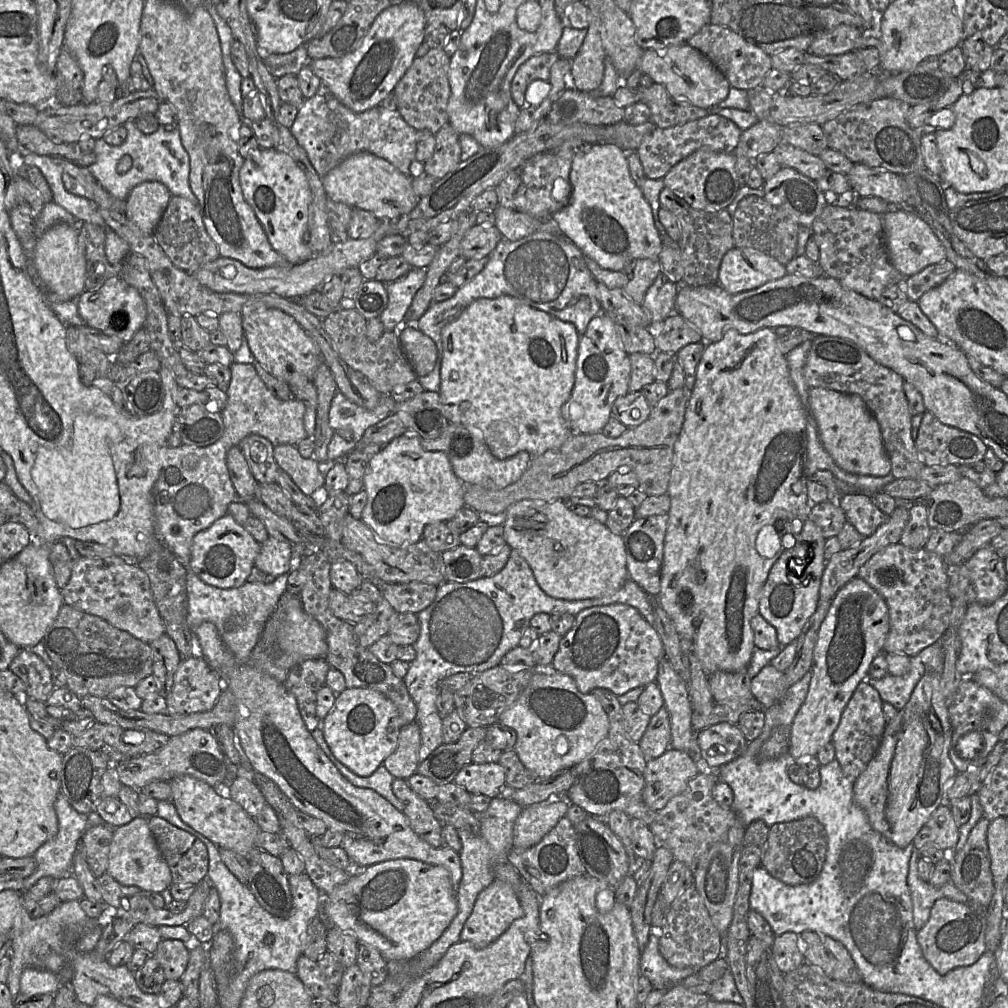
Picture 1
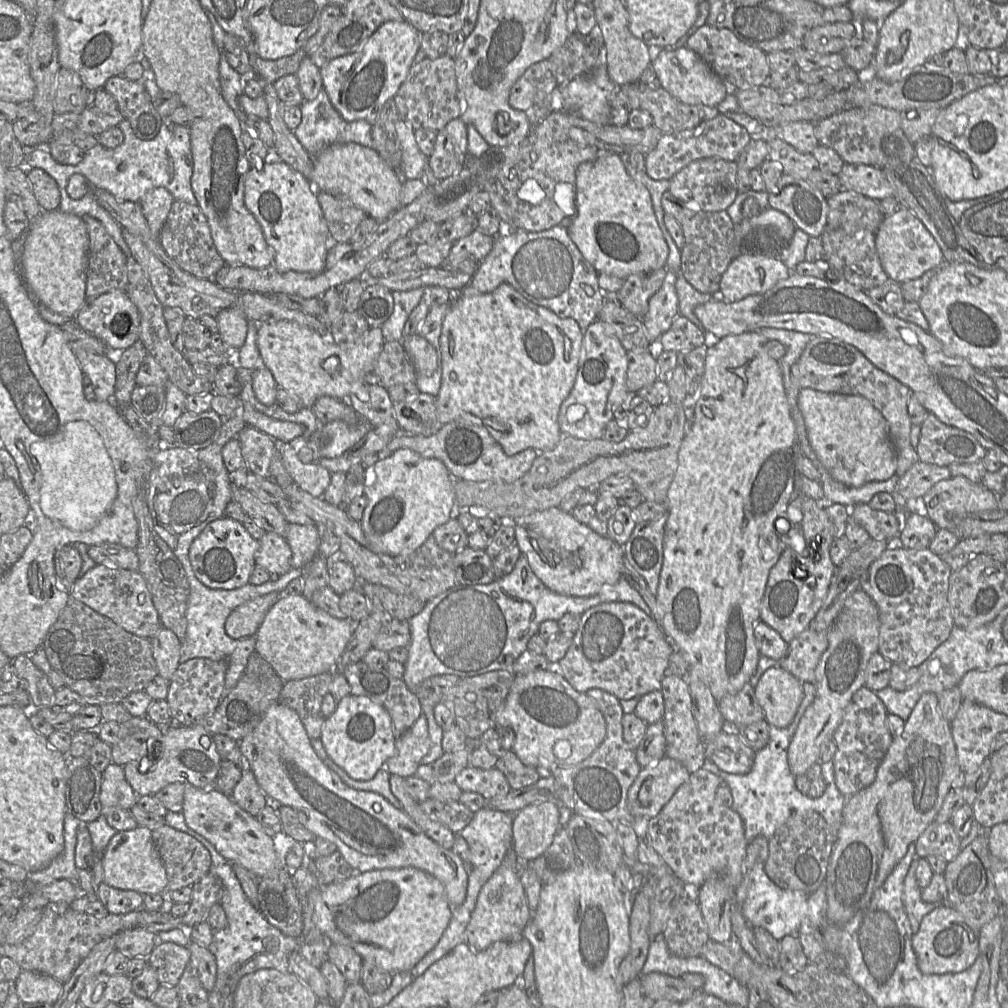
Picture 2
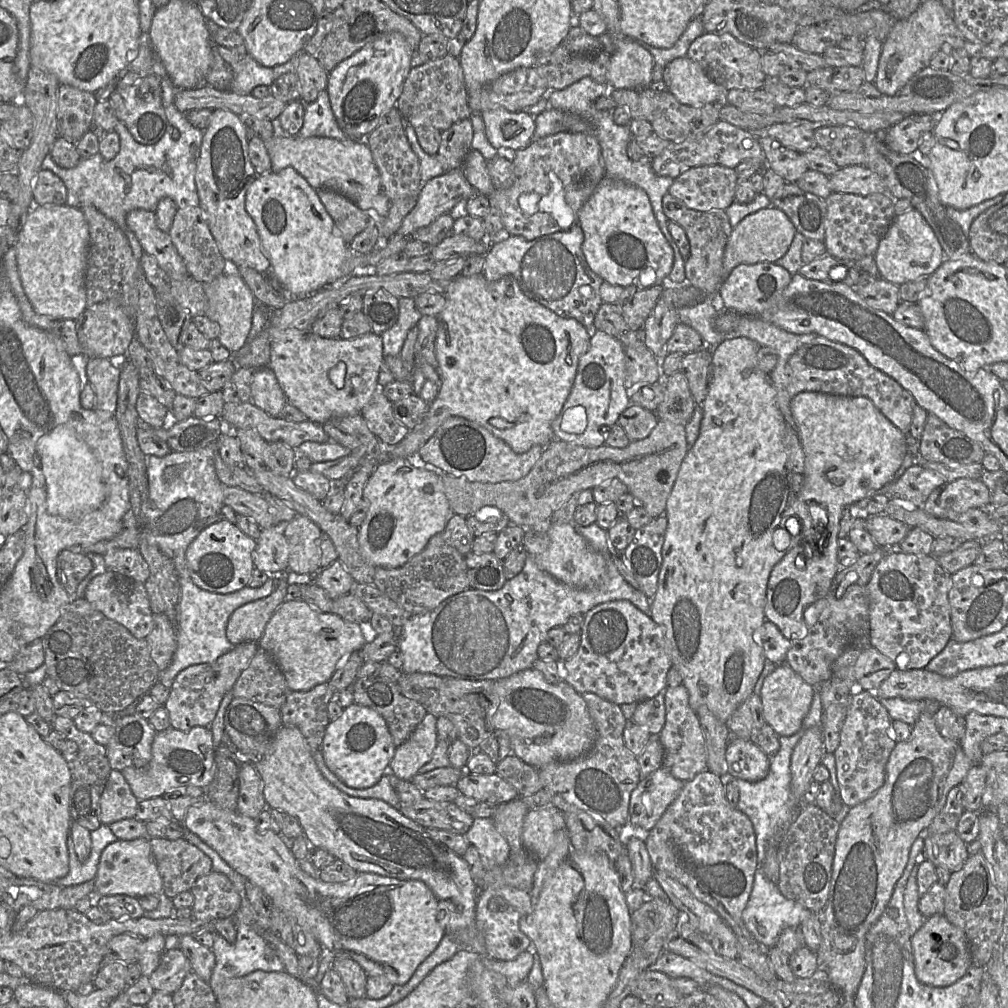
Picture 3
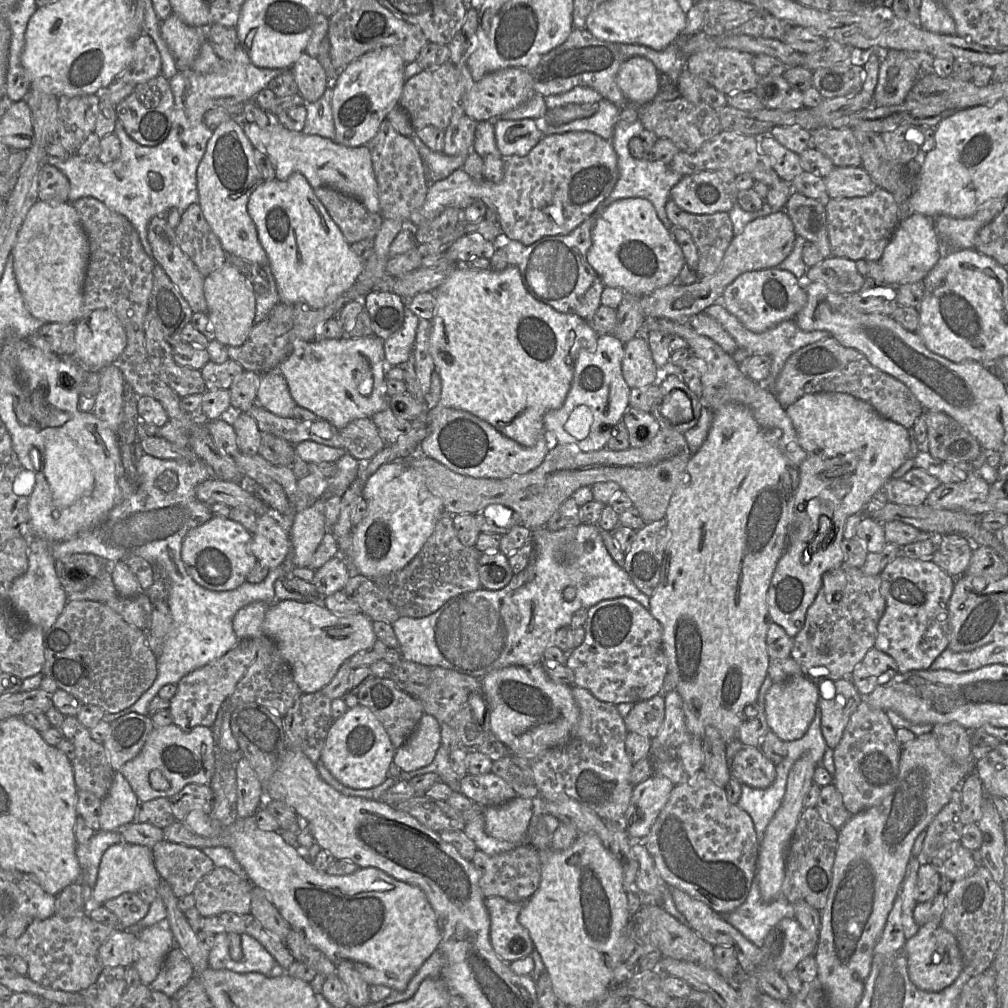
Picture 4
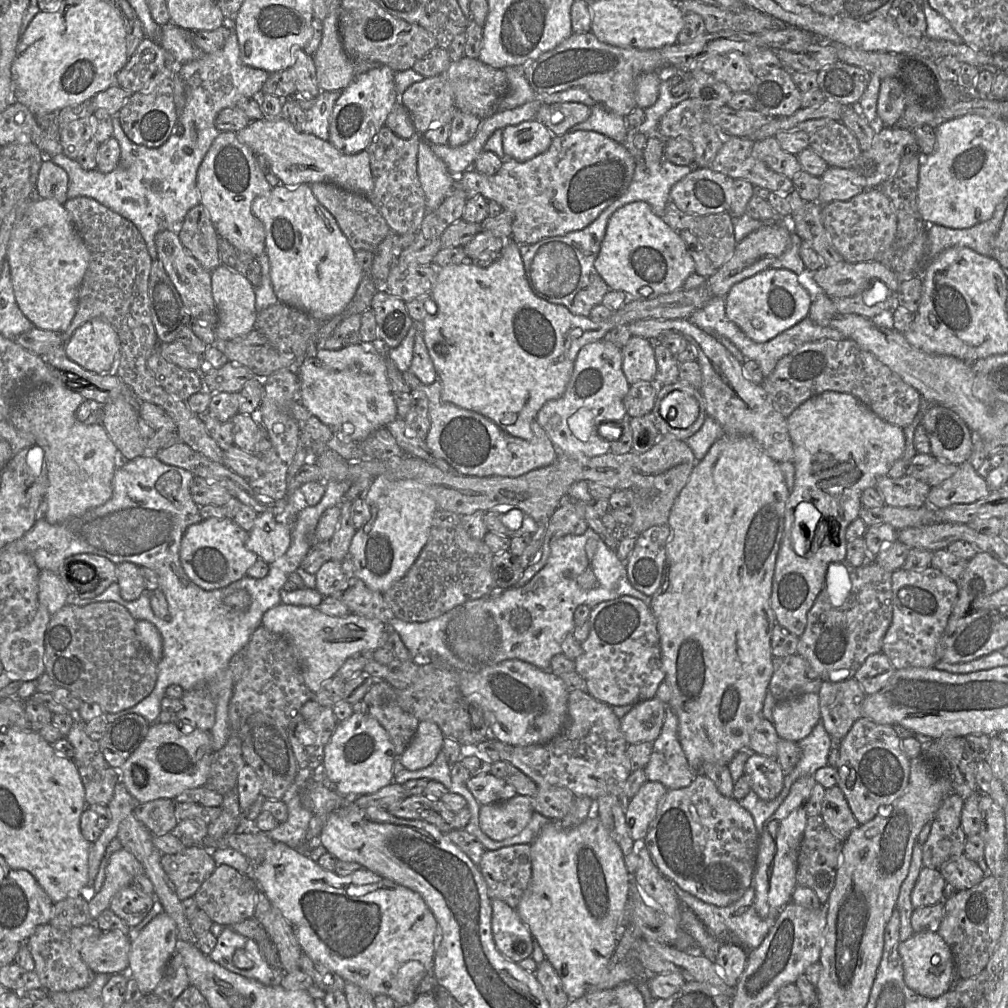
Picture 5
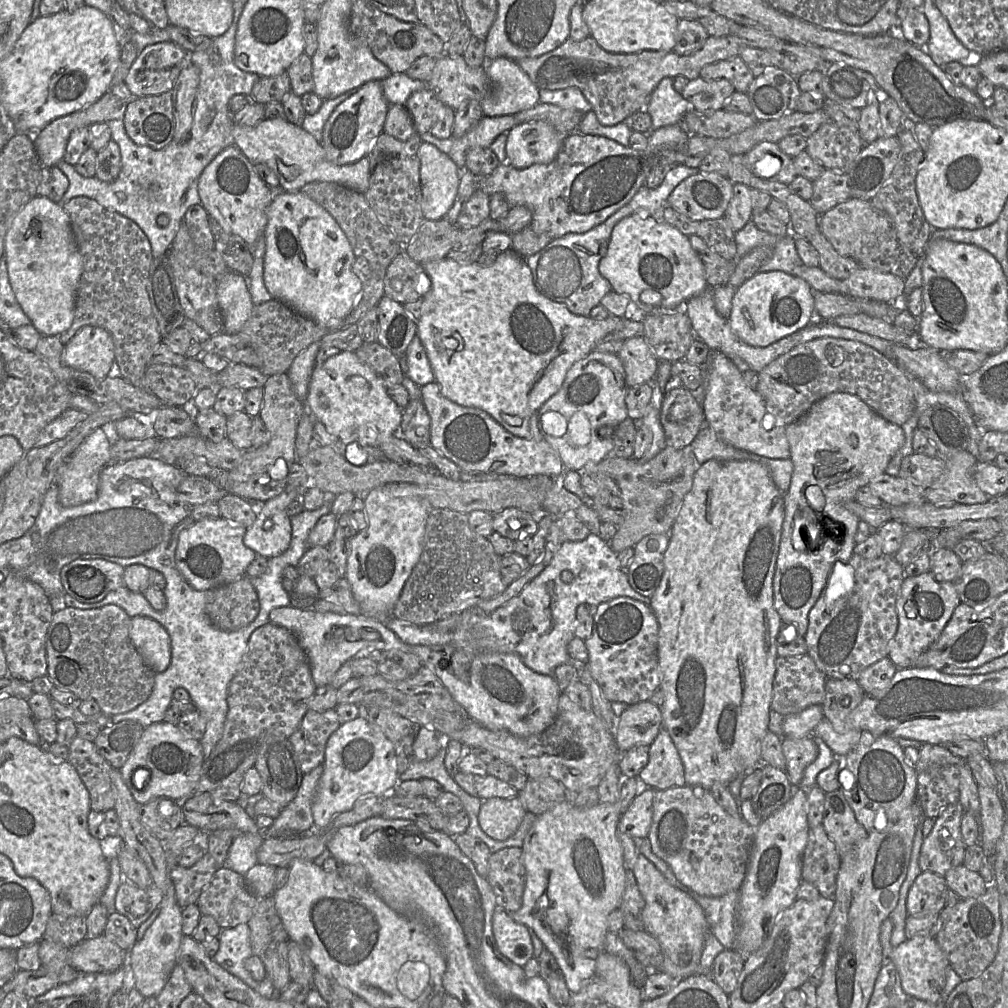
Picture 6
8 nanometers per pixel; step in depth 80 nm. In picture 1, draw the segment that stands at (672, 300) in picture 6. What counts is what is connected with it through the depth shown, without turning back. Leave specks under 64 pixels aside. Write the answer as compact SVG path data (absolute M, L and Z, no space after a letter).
M599 143L578 149L573 157L568 183L568 202L552 219L560 233L600 267L623 271L638 259L656 259L662 250L652 209L642 190L632 180L627 152L614 144Z

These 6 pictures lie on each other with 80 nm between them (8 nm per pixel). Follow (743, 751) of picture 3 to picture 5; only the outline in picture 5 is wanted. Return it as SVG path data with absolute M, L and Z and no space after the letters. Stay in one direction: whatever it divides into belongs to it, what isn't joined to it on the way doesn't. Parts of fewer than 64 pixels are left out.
M752 752L745 762L743 774L762 800L775 799L783 788L784 772L776 758Z

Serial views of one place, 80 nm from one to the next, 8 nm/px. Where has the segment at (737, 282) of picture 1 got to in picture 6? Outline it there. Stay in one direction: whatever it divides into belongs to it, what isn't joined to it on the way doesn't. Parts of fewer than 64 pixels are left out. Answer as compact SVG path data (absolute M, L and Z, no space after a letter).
M783 271L757 272L736 288L728 318L733 333L751 346L766 347L807 326L814 317L814 291L802 278Z

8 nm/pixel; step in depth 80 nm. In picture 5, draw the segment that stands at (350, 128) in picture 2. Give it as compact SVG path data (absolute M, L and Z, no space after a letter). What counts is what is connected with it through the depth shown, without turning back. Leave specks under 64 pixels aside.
M322 91L317 97L315 104L306 111L306 121L303 127L303 132L313 134L322 140L329 139L329 125L334 106L332 102L336 101L341 94L341 91Z

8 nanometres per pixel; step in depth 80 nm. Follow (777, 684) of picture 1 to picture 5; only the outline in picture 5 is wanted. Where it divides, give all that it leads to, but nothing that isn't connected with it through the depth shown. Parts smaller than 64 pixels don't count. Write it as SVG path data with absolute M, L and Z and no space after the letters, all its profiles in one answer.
M817 693L777 701L772 710L772 724L780 739L794 742L808 736L820 718Z

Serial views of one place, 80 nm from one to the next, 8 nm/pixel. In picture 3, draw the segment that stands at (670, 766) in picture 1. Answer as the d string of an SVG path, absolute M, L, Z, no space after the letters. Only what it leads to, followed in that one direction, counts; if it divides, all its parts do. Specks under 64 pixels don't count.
M663 766L640 779L630 795L628 822L650 831L676 799L683 784Z

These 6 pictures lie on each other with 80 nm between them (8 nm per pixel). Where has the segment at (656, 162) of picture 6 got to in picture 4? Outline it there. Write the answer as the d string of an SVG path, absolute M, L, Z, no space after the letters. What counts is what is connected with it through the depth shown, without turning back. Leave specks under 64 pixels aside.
M574 131L544 136L525 156L505 157L504 176L498 183L487 179L474 180L462 168L447 178L430 183L421 208L413 212L409 223L413 227L429 221L445 209L464 209L475 201L495 207L503 232L510 238L529 246L545 236L567 235L592 215L610 195L619 178L617 155L610 141L588 131Z

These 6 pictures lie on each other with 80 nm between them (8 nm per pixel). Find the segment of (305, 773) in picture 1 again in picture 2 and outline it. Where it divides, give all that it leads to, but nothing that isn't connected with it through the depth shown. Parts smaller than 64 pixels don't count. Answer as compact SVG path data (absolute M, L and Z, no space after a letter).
M279 701L271 704L260 723L239 742L239 746L267 798L277 807L289 806L305 814L306 828L316 838L334 843L336 851L344 856L355 872L414 867L431 874L444 885L453 908L463 904L468 886L468 866L464 861L451 849L445 849L429 838L405 812L395 808L380 794L347 786L317 756L295 710Z

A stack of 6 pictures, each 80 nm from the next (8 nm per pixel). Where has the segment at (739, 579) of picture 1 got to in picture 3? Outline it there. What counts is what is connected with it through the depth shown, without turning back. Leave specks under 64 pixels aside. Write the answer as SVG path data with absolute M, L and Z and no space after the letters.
M735 337L725 339L711 351L710 378L707 395L702 402L703 417L700 432L695 444L689 448L683 459L667 500L665 514L668 525L662 547L662 566L657 592L650 601L650 616L664 630L672 664L679 671L682 684L688 690L690 707L696 713L700 706L707 706L722 722L726 722L741 703L753 693L753 688L764 668L766 658L758 639L758 630L766 621L764 608L767 584L773 567L787 553L784 549L779 550L775 547L773 534L777 528L786 529L789 533L789 520L785 521L784 512L786 508L792 507L797 497L797 493L792 488L793 473L789 468L789 459L782 444L786 422L778 408L776 390L769 380L769 375L761 371L757 365L759 348L758 343L747 337Z

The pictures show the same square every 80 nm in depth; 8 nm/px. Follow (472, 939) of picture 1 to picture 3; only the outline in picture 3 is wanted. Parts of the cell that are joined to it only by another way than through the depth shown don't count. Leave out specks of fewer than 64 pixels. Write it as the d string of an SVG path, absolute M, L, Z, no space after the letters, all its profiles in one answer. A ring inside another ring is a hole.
M518 797L497 806L492 819L496 830L507 840L510 855L523 849L522 830L529 807ZM510 886L484 887L479 891L476 904L476 924L485 942L487 957L495 960L513 960L532 945L530 938L520 929L520 920L533 908L531 893Z

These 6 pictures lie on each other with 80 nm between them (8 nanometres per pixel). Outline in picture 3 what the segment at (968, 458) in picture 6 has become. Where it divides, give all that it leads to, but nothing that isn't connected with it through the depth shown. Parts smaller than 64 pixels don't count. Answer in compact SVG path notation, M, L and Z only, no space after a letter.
M962 478L946 482L929 495L923 509L946 518L975 508L989 508L992 491L980 479Z

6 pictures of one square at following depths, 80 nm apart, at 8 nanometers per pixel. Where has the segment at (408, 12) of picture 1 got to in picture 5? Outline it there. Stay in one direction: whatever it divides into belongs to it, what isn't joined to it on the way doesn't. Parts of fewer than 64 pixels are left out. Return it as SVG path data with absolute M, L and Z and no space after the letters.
M379 65L357 75L341 91L330 119L328 141L343 154L356 154L367 150L374 136L385 125L387 116L400 97L394 82L395 72Z

